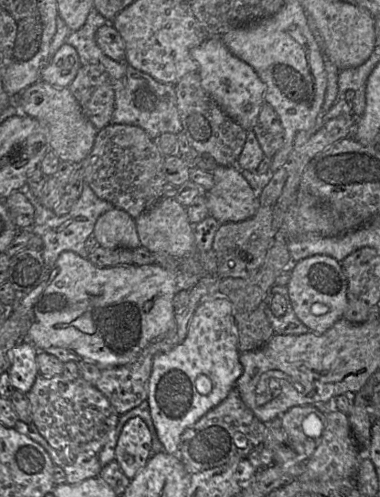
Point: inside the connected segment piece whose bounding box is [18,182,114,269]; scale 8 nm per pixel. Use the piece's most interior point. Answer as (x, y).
(68, 232)

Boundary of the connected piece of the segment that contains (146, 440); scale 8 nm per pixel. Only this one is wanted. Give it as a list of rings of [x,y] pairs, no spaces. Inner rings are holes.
[[[134,416],[125,423],[115,453],[122,471],[132,480],[152,455],[152,435],[142,418]]]

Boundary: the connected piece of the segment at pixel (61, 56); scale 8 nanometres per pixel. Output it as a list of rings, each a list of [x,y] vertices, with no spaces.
[[[65,42],[42,69],[41,80],[54,87],[68,88],[81,66],[76,49]]]

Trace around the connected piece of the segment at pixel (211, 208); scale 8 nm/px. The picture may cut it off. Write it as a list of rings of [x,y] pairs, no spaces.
[[[217,165],[212,171],[214,178],[213,187],[205,194],[209,215],[220,224],[227,222],[240,222],[251,218],[259,207],[259,196],[242,176],[241,170],[236,165]]]

